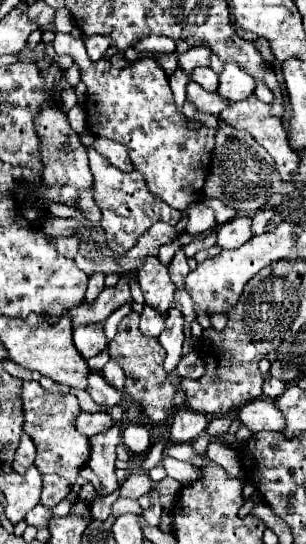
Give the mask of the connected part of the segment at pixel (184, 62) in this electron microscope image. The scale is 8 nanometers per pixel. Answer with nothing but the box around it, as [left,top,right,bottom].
[180,46,210,74]

